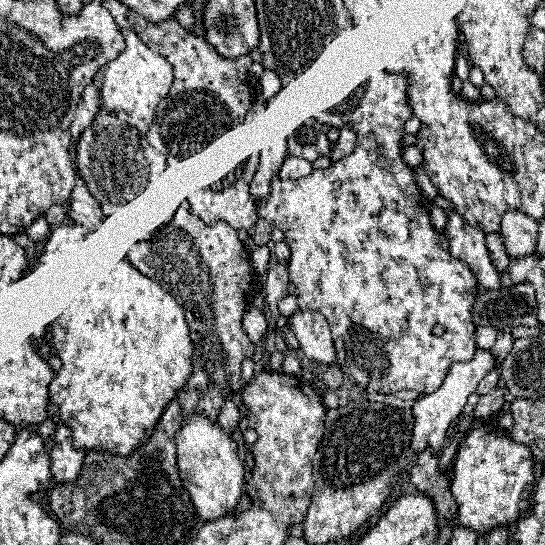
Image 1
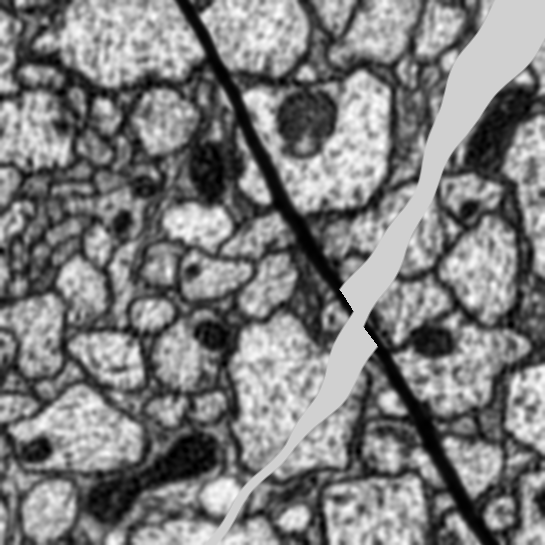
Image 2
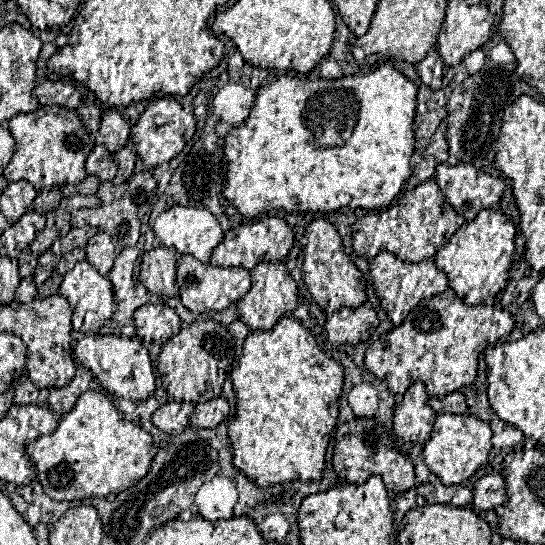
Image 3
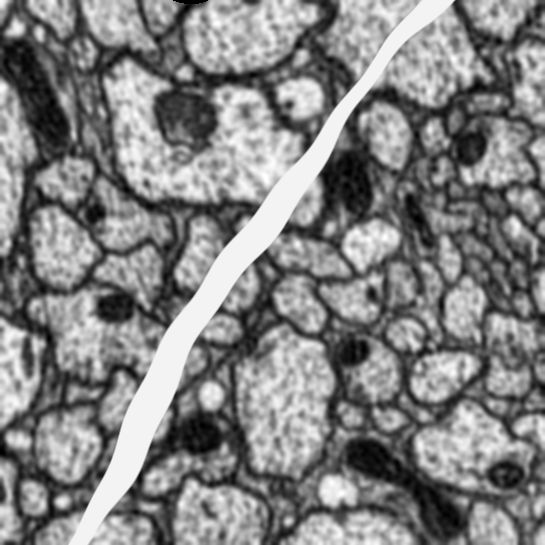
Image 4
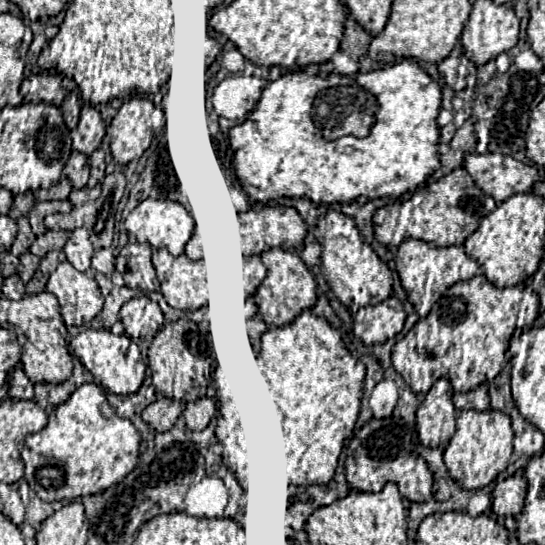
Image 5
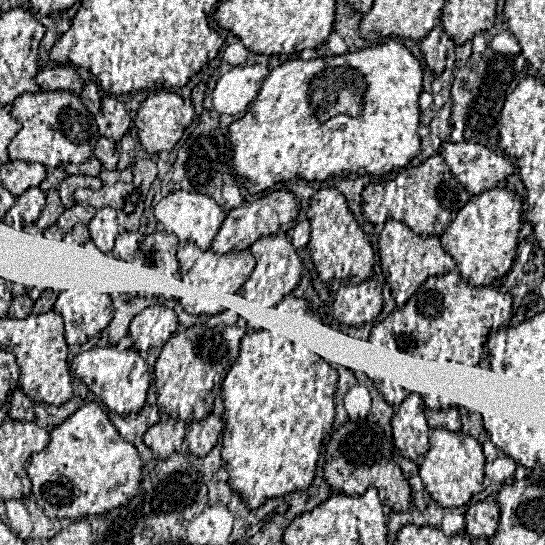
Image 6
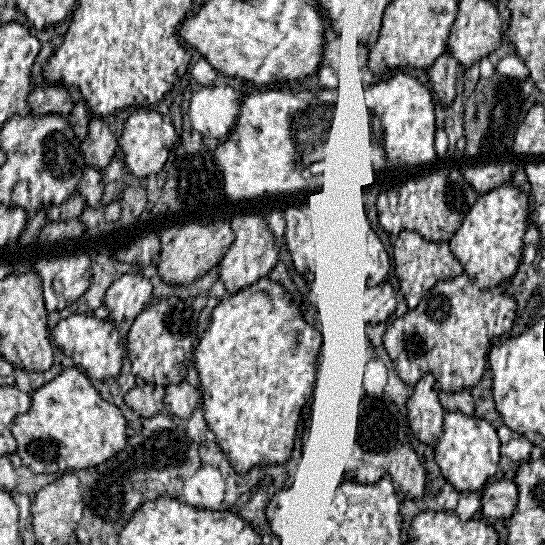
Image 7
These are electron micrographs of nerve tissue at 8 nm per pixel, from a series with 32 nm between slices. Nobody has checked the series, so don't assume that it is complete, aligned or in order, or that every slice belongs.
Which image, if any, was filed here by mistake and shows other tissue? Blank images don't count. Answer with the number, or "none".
1

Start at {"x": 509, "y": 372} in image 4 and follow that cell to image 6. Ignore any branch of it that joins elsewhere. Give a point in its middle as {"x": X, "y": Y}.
{"x": 37, "y": 342}

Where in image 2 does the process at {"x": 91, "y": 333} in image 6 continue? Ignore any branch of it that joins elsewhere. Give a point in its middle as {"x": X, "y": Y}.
{"x": 87, "y": 294}

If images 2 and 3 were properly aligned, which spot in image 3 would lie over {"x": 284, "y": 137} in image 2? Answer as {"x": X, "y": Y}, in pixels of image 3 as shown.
{"x": 308, "y": 131}

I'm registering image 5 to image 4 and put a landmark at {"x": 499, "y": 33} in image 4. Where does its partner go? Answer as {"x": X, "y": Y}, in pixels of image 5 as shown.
{"x": 38, "y": 12}

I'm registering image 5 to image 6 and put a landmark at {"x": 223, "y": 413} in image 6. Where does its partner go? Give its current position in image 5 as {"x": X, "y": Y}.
{"x": 215, "y": 398}

